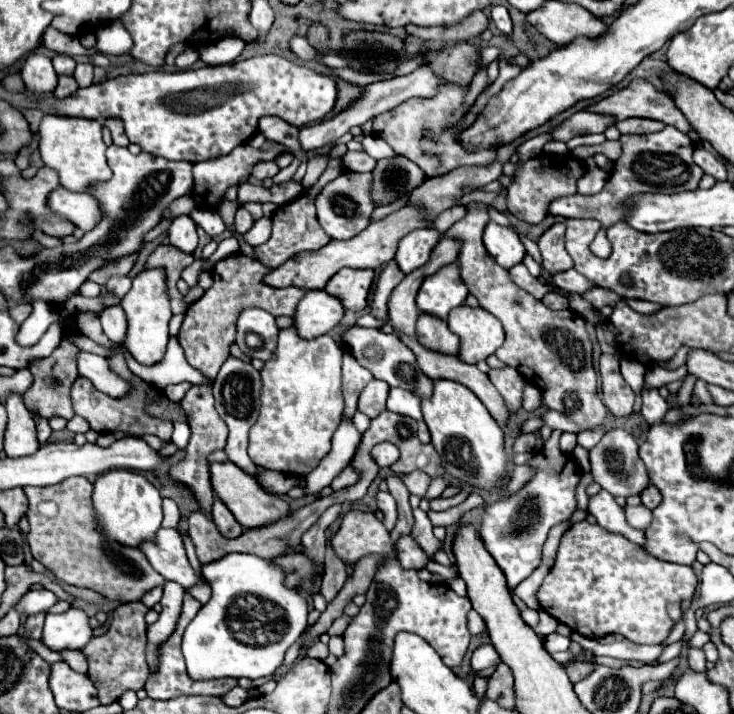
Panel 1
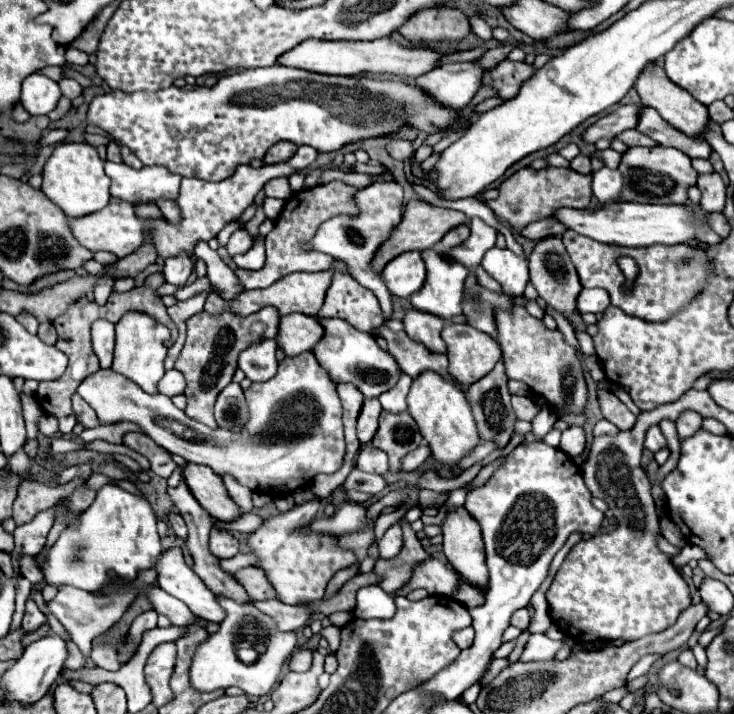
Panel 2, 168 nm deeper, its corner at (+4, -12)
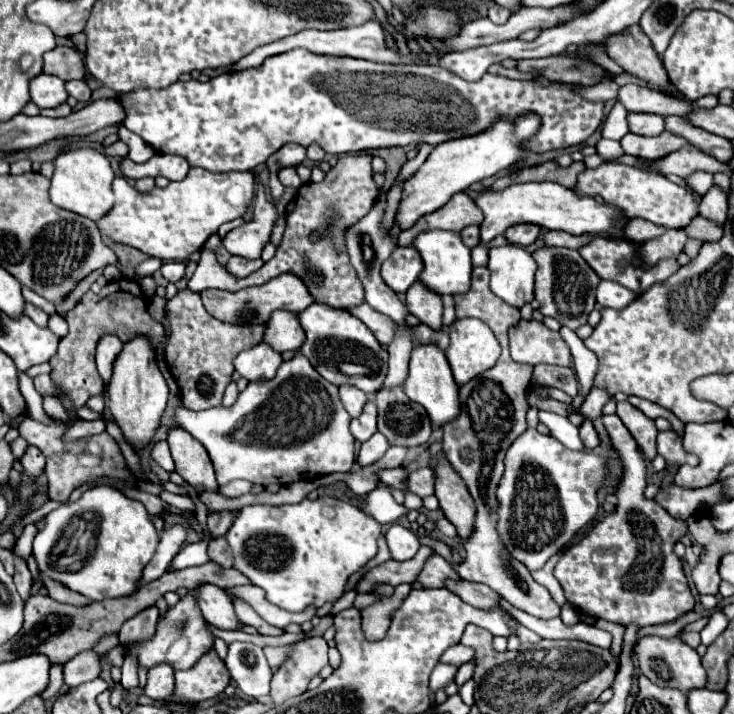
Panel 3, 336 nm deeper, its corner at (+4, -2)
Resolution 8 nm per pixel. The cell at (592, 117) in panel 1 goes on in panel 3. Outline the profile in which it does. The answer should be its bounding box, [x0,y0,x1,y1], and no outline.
[618,84,692,116]

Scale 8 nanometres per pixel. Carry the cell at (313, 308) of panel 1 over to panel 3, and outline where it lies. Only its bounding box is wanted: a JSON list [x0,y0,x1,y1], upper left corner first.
[264,310,304,352]

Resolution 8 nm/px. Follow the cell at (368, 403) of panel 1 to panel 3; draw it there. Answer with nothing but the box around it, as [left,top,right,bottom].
[350,400,376,442]

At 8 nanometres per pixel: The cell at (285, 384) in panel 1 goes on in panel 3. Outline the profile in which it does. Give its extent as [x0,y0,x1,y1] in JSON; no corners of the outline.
[174,354,356,486]

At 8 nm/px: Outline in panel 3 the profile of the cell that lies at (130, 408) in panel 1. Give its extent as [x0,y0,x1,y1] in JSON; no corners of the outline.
[152,442,174,472]

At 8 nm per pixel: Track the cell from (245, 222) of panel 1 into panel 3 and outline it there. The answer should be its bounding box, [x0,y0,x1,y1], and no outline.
[222,187,278,258]

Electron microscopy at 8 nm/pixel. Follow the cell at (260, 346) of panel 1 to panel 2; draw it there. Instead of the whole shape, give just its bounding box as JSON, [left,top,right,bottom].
[238,338,278,382]

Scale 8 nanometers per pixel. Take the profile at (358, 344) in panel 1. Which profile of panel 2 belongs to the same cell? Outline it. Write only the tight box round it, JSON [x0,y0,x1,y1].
[312,318,402,398]

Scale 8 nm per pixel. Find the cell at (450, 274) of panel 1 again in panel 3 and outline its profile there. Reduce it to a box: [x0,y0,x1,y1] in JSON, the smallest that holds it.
[412,230,472,294]

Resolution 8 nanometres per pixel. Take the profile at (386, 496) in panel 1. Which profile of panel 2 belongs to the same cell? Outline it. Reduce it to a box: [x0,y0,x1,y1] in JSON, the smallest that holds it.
[376,522,402,558]

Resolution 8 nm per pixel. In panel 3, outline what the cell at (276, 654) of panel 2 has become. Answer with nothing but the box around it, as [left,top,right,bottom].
[226,642,272,698]

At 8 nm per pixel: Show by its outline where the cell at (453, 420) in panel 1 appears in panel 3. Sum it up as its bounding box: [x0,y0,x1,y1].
[404,344,460,426]

